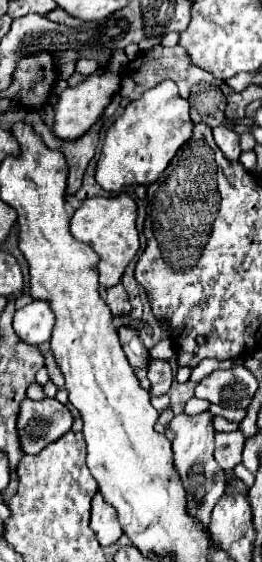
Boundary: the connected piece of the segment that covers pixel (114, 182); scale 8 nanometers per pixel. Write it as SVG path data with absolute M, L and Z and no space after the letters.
M163 81L145 91L141 99L131 101L111 123L105 133L95 179L109 193L117 193L125 185L151 185L191 135L193 123L189 119L189 101L179 97L173 81Z

